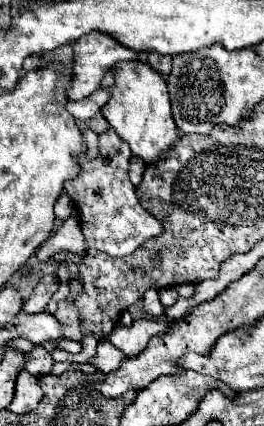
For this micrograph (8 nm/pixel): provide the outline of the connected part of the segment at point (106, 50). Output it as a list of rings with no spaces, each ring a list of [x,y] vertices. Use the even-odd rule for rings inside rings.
[[[89,33],[73,43],[73,81],[67,87],[67,97],[71,101],[81,101],[89,97],[97,87],[109,67],[117,61],[133,61],[137,53],[119,45],[105,33]]]

